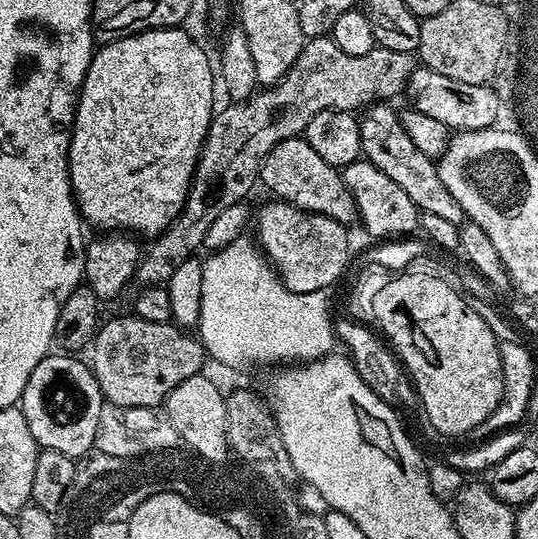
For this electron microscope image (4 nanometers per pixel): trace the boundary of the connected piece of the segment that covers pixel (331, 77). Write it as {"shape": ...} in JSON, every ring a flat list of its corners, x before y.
{"shape":[[329,36,311,37,303,44,296,63,292,63,290,70,277,82,269,87,262,87,255,92,253,97,241,103,227,104,227,109,219,108,210,122,210,134,202,144,202,154,198,156,198,166,194,168,194,178,190,184,188,199,182,208,181,215,163,233,149,242,141,254,135,280,141,286,167,284,176,267,187,264,194,252,201,250,205,243,205,236,212,223,224,211,234,204,247,200,246,196,257,186,260,181,264,159,284,139,301,137,306,132,308,123,320,111,344,111,354,113,365,110,375,103,390,103,393,97,402,97,406,92,406,84,416,68,414,53,404,51,388,51,376,47,368,51,368,55,348,55,348,51,340,51,336,43]]}

